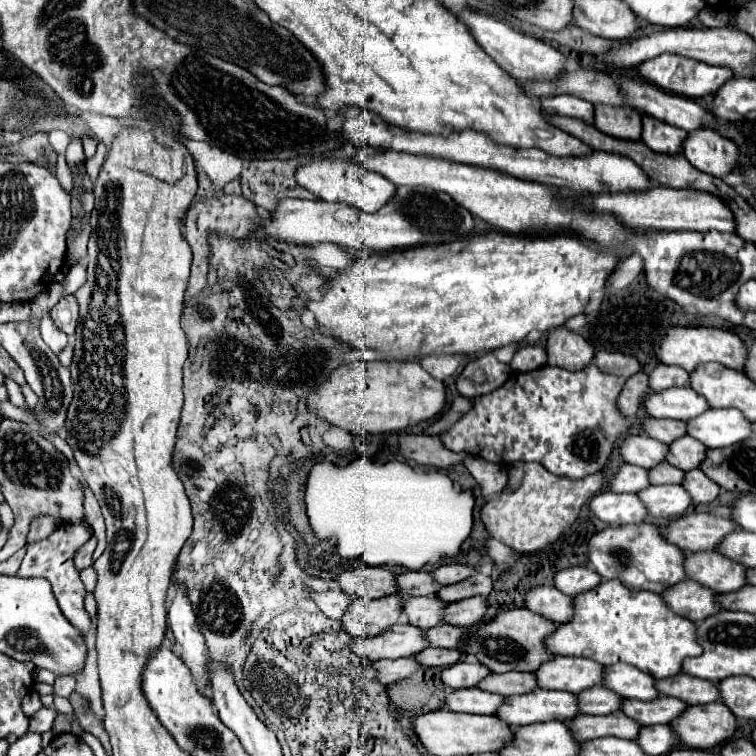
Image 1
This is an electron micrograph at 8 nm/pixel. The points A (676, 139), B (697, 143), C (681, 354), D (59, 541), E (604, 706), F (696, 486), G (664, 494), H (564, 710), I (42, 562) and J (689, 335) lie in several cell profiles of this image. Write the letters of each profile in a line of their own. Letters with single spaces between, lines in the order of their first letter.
A
B
C J
D I
E
F
G
H

